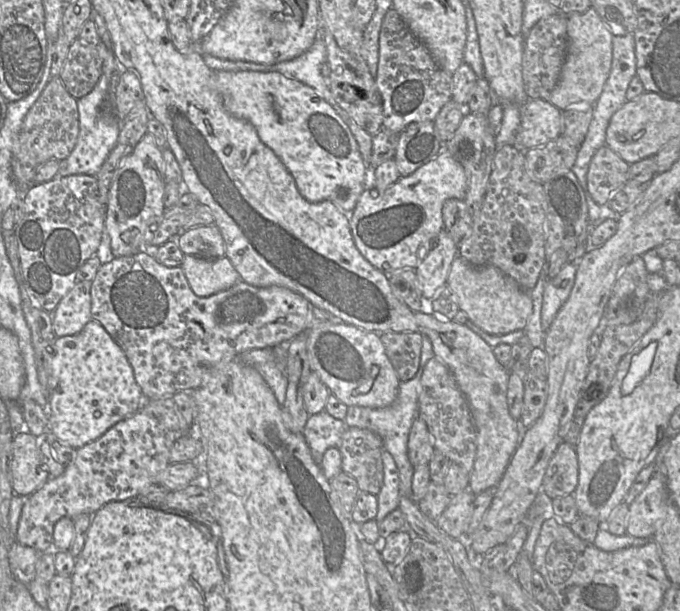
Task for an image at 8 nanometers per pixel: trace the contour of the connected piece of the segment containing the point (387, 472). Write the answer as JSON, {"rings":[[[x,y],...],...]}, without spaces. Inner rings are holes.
{"rings":[[[383,450],[382,454],[384,480],[377,494],[378,512],[375,521],[380,523],[388,514],[398,509],[400,499],[400,478],[393,456]]]}

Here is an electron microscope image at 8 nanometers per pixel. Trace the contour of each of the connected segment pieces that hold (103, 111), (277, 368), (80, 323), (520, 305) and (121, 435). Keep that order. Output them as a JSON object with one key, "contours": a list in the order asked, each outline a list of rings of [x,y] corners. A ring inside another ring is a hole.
{"contours":[[[[102,42],[96,46],[102,59],[102,75],[87,95],[77,99],[79,113],[79,135],[77,143],[71,154],[60,163],[60,168],[55,177],[65,177],[76,174],[87,174],[96,176],[106,161],[108,155],[117,143],[121,130],[121,122],[115,110],[104,107],[104,101],[108,93],[111,76],[116,69],[121,74],[127,68],[117,60],[112,48],[107,48]]],[[[252,349],[241,353],[238,361],[256,369],[272,389],[278,403],[283,406],[288,385],[286,349]]],[[[77,281],[52,312],[57,337],[75,335],[91,321],[91,282]]],[[[460,255],[452,262],[446,285],[468,320],[490,335],[522,331],[533,311],[529,292],[521,288],[515,279],[495,266],[473,266]]],[[[145,404],[135,414],[112,426],[98,439],[76,449],[74,458],[65,466],[63,474],[51,477],[43,487],[25,498],[15,534],[17,542],[41,553],[54,550],[54,526],[62,517],[74,518],[85,513],[93,515],[109,502],[137,498],[144,489],[159,484],[161,474],[169,466],[170,442],[167,431],[153,415],[143,411],[144,406]]]]}

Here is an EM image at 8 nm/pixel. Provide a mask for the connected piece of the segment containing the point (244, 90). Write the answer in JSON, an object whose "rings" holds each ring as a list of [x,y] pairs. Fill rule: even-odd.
{"rings":[[[218,71],[215,75],[226,111],[255,127],[260,140],[279,157],[291,173],[305,200],[312,203],[329,200],[345,213],[354,210],[364,191],[368,165],[350,129],[327,101],[308,85],[276,71]]]}

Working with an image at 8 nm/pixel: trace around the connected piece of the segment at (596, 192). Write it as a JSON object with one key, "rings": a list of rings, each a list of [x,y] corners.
{"rings":[[[607,146],[601,147],[593,155],[588,172],[587,186],[592,199],[599,206],[628,181],[630,164]]]}

